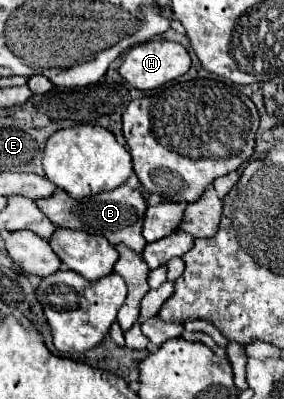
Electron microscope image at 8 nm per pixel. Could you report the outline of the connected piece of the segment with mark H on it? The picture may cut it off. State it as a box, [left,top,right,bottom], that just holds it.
[118,41,190,91]

